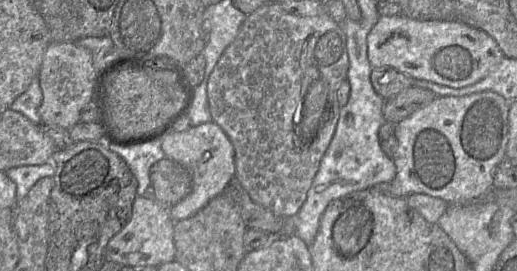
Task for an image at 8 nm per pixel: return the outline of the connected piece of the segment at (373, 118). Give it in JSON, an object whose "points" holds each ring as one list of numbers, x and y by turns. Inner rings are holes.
{"points":[[349,18,342,24,346,34,349,69,347,79,350,95,345,106,341,107,339,120,331,143,325,152,318,172,308,190,306,200,294,217,296,233,310,247,319,229,321,217,328,204,352,192,374,187,392,181,396,166,382,150,379,143,379,128,385,121,383,116,384,99,374,90,371,83,372,66,367,56,367,36,376,20,362,18,353,21]]}

